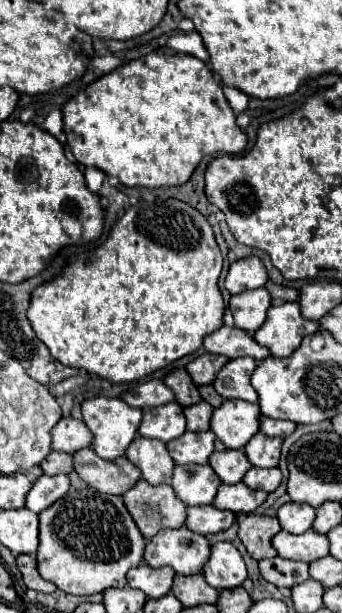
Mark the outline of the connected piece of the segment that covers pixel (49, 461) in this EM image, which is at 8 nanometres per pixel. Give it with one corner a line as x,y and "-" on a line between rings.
54,450
44,458
40,468
44,470
44,474
68,474
72,472
72,458
70,454

